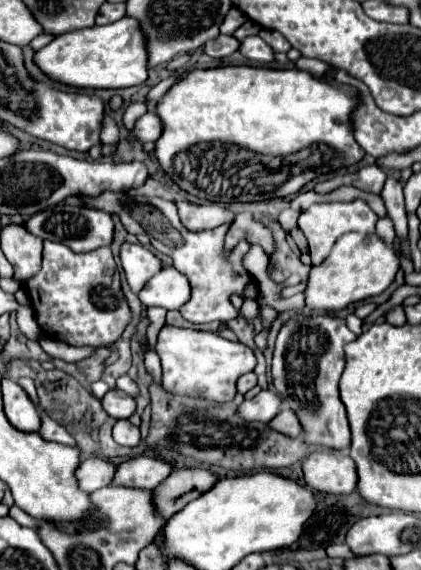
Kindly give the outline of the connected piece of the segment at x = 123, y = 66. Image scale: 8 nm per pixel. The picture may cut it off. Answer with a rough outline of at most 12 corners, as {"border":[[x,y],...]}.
{"border":[[136,19],[56,37],[36,51],[52,79],[120,89],[148,79]]}

